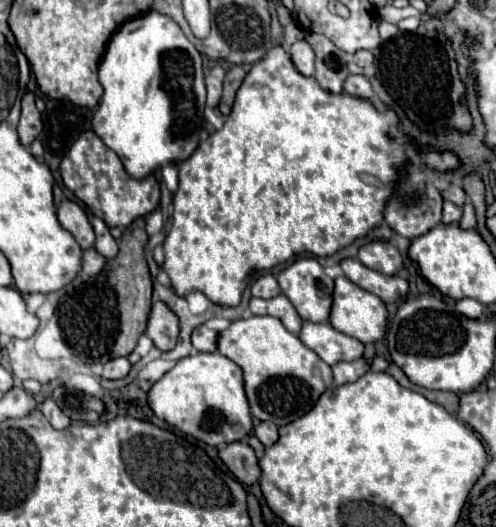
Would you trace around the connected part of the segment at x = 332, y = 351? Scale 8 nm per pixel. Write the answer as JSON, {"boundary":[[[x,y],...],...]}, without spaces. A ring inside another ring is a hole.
{"boundary":[[[303,322],[299,338],[323,362],[327,362],[331,366],[341,360],[347,360],[347,362],[357,360],[363,356],[363,350],[365,350],[363,342],[335,330],[329,322],[325,322],[325,324]]]}

